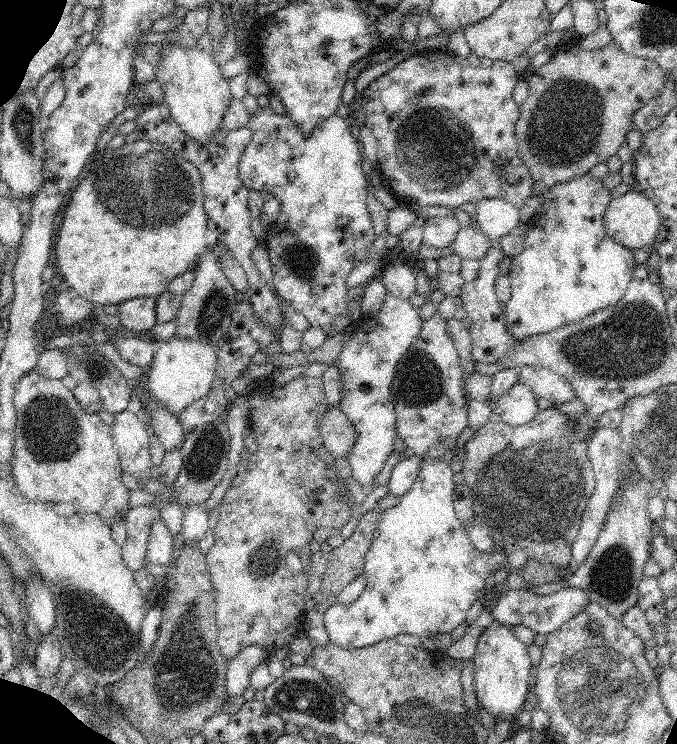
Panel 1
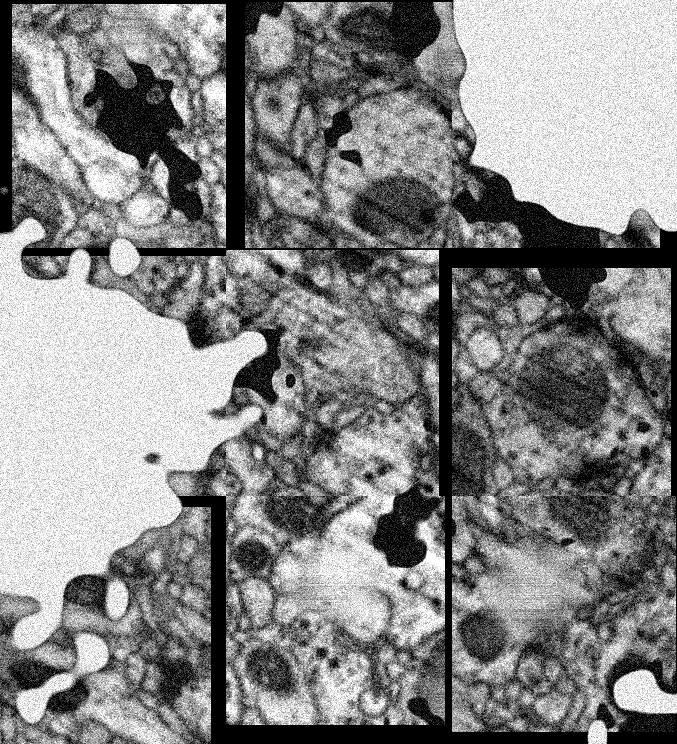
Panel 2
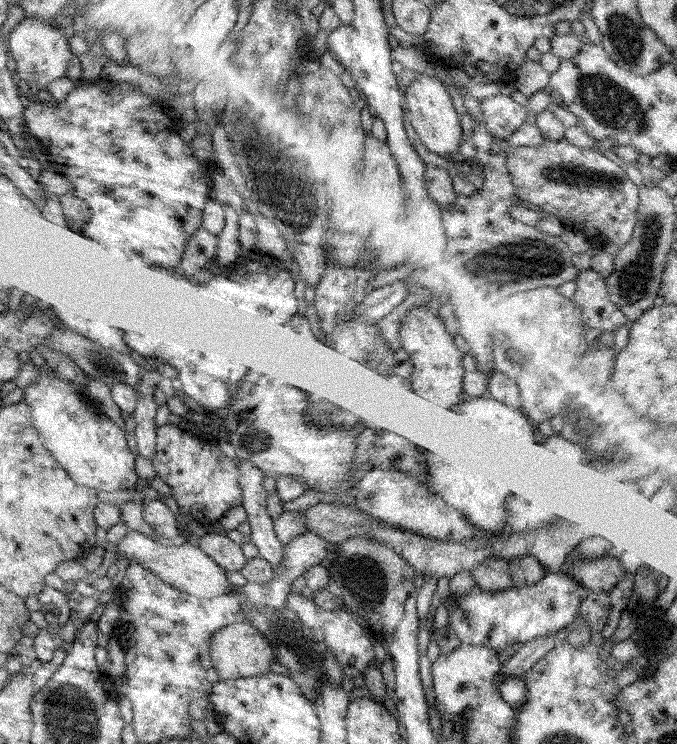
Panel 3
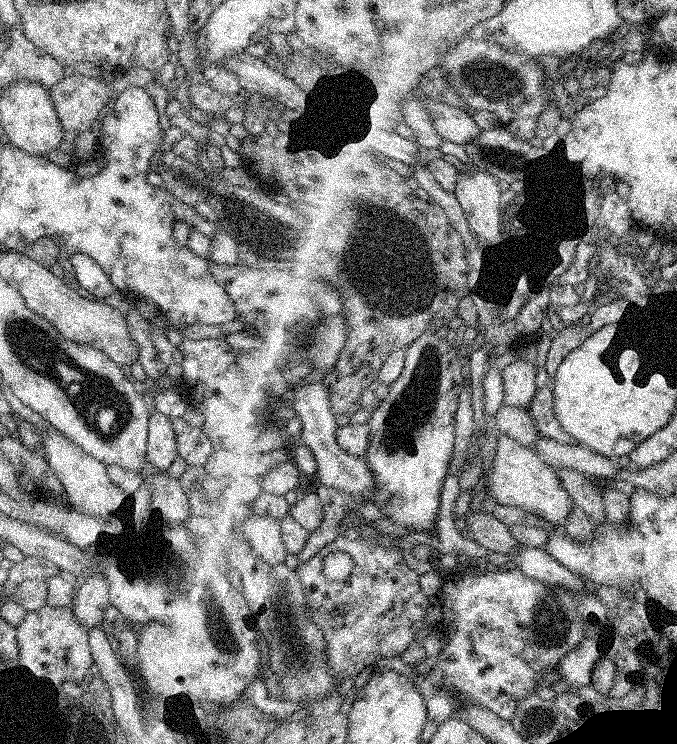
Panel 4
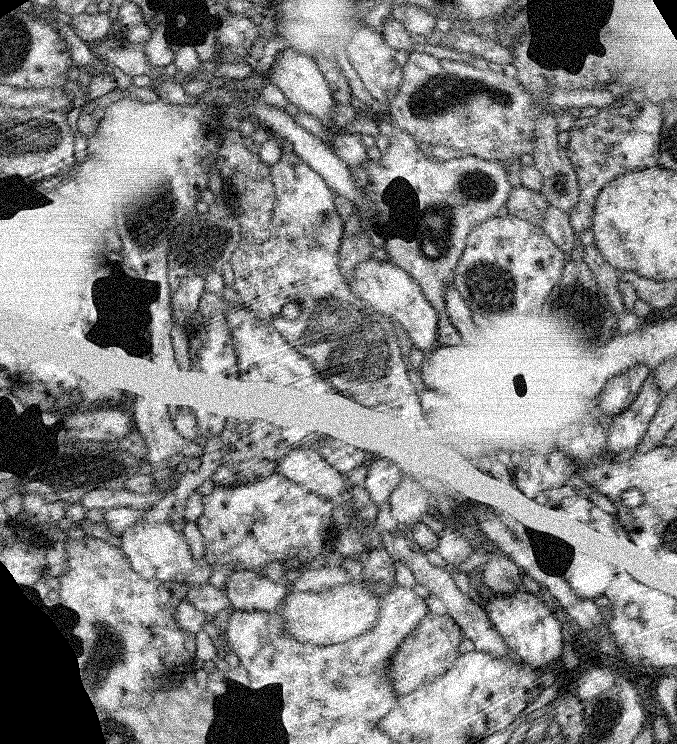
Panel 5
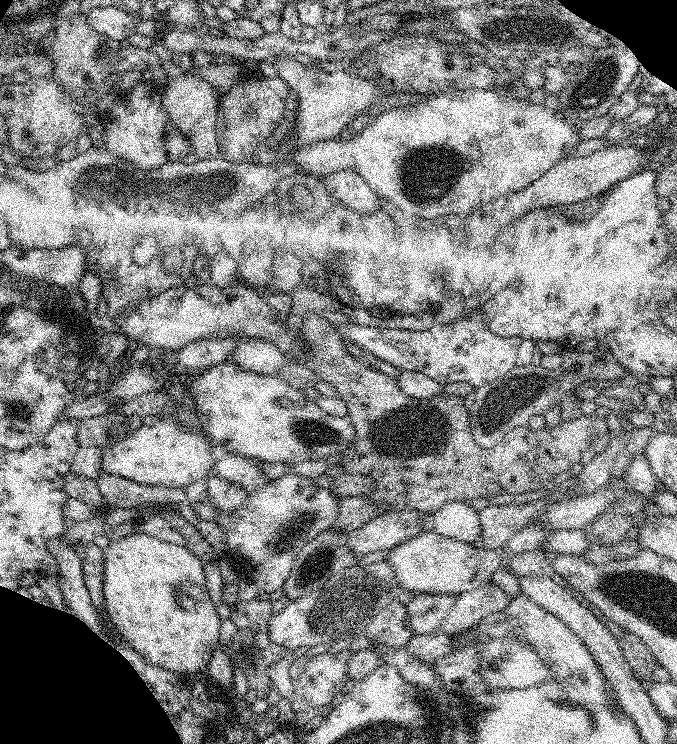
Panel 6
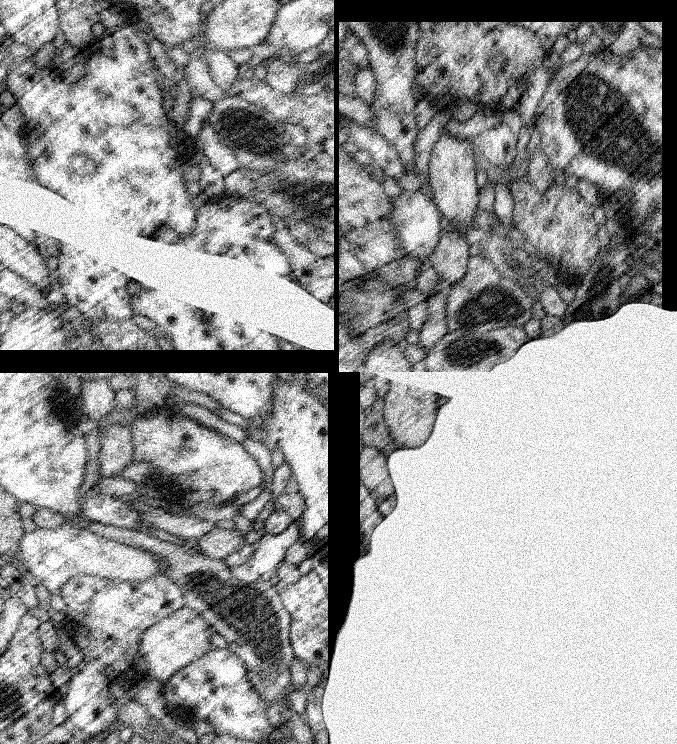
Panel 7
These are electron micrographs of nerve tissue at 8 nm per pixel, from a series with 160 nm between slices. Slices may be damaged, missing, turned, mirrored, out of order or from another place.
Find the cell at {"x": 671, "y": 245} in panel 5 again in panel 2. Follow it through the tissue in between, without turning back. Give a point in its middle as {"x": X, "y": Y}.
{"x": 391, "y": 167}

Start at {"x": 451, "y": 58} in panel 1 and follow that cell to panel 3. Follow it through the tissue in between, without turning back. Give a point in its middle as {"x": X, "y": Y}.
{"x": 342, "y": 636}

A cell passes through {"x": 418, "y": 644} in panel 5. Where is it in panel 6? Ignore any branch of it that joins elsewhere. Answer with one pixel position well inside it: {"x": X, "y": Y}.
{"x": 191, "y": 104}

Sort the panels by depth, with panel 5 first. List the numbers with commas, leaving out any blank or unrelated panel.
5, 3, 7, 6, 4, 2, 1

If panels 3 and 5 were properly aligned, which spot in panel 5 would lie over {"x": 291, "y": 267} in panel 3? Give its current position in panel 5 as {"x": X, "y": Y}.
{"x": 223, "y": 292}

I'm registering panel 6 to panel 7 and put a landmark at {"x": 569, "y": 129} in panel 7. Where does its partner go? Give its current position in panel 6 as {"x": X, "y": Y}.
{"x": 379, "y": 711}

